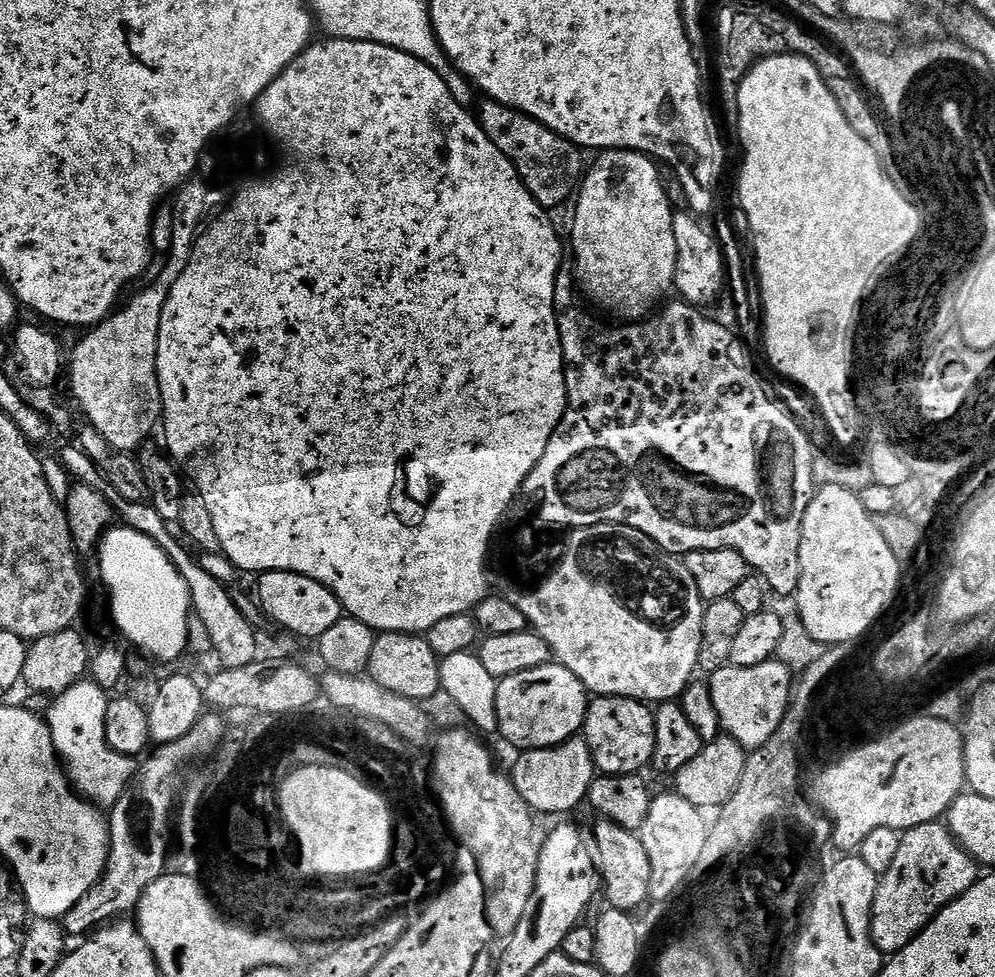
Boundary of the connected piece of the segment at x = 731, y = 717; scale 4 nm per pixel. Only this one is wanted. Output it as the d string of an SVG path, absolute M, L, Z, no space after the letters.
M773 658L754 667L723 667L709 675L708 687L721 729L751 752L768 742L783 722L792 699L794 676L787 664Z

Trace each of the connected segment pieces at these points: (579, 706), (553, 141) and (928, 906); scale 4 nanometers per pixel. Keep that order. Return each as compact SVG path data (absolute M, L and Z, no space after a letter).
M549 662L534 670L522 670L522 674L510 674L505 680L497 683L496 692L499 735L518 749L553 748L555 744L573 739L584 727L590 693L584 683L574 674L570 674L570 670L566 670L566 666L562 666L559 662Z
M485 99L483 103L479 105L478 119L484 133L494 146L498 146L498 150L502 150L502 154L506 154L506 158L510 158L526 190L530 190L530 194L546 210L560 208L568 199L569 203L582 183L582 173L586 168L585 153L565 136L560 136L517 108L499 104L497 100Z
M943 823L907 829L901 835L898 855L890 870L882 873L876 886L872 903L872 940L876 949L885 954L903 950L945 906L975 886L976 871L978 865L972 855Z

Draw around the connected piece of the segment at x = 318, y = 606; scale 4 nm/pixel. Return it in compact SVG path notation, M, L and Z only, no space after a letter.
M265 572L259 577L259 580L260 585L256 588L256 596L260 599L261 610L278 627L285 628L286 631L293 632L296 636L305 636L312 642L319 641L320 636L326 634L326 630L330 630L330 626L334 626L334 622L338 622L345 615L339 598L329 588L322 586L322 582L318 582L314 578L306 578L302 574L294 574L293 572Z

